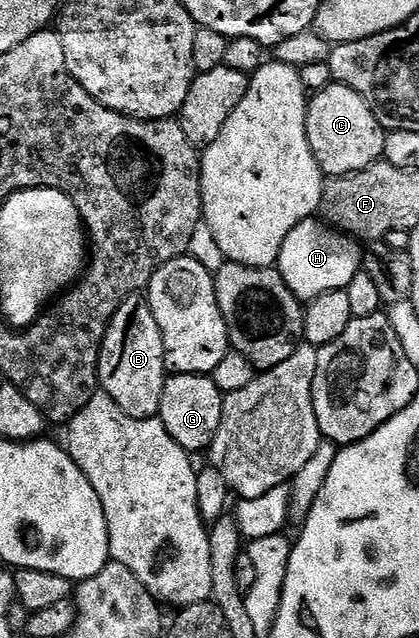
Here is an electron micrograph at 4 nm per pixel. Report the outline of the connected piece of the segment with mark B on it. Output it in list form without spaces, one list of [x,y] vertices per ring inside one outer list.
[[[141,301],[138,307],[132,307],[121,307],[113,317],[105,347],[101,350],[99,387],[131,417],[151,419],[160,412],[163,401],[167,378],[165,342],[148,302]]]

